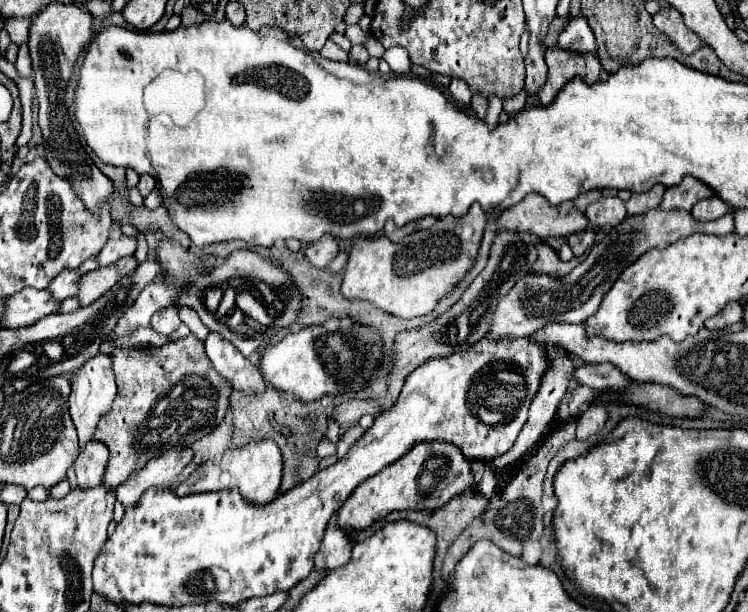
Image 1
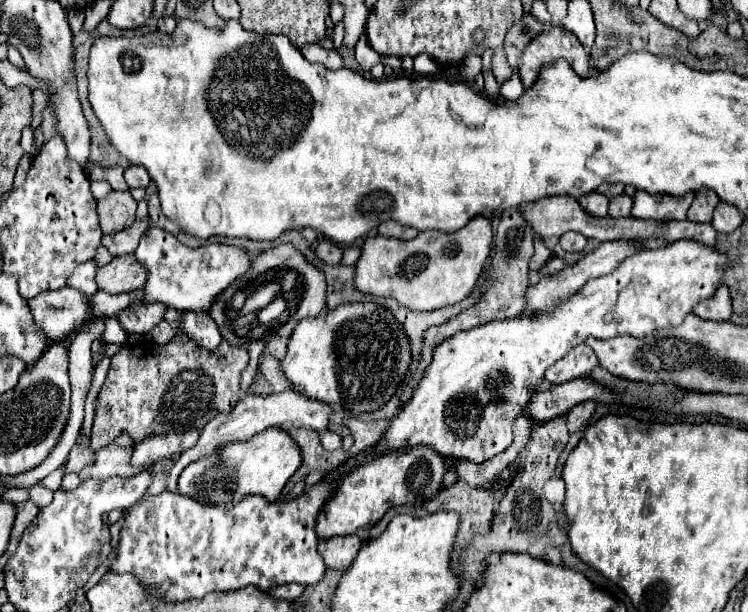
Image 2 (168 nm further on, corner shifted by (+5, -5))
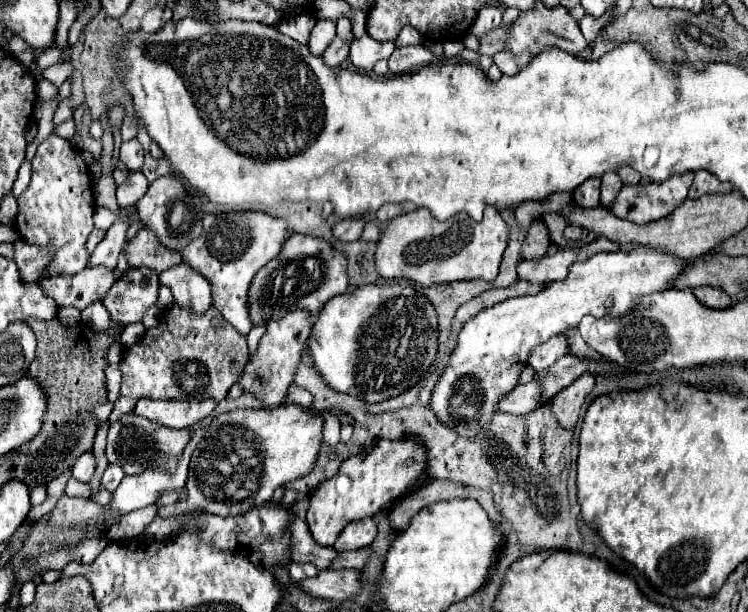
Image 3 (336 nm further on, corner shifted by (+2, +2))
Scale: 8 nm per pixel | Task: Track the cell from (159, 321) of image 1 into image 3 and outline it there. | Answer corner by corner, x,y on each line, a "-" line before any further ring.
149,268
131,270
107,292
103,298
103,306
109,310
111,318
119,324
135,324
141,322
143,314
157,304
159,278

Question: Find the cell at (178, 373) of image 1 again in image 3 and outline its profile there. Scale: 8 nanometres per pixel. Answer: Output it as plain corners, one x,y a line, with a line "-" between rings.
177,304
161,314
157,328
145,332
145,336
123,350
121,390
115,400
109,422
115,424
119,416
133,412
137,400
225,400
231,386
243,374
247,364
247,338
223,320
217,308
209,308
207,314
195,316
193,312
179,308

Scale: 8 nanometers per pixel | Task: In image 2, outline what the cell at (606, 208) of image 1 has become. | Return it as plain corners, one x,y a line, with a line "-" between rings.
590,193
590,195
584,195
578,199
580,207
584,211
588,211
590,215
596,215
596,217
604,217
608,215
608,197
600,195
600,193

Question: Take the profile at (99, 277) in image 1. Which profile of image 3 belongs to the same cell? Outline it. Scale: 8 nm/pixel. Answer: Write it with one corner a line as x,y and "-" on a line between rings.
147,228
139,230
137,236
123,246
123,252
129,268
151,268
157,274
181,262
179,254
175,250
167,250
165,246
161,246
153,232

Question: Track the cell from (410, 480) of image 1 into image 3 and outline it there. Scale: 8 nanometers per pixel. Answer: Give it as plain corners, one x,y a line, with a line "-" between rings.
379,440
379,444
375,444
373,448
347,458
341,464
339,472
331,480
325,480
321,486
317,486
311,496
311,506
307,510
307,526
315,542
321,546
333,546
337,536
349,522
363,520
381,512
387,504
395,502
405,490
417,484
425,476
425,468
427,468
427,448
417,440

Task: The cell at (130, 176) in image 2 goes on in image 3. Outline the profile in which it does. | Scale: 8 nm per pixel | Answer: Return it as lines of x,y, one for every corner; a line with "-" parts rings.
129,140
129,142
121,144
121,162
131,172
143,168
143,158
145,158
145,152
143,152
143,146
139,144
139,140

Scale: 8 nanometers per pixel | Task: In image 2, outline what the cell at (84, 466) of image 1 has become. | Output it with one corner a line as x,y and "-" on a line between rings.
122,433
120,437
114,439
114,443
96,451
96,461
92,463
90,469
86,469
86,473
90,471
90,477
108,477
108,475
130,477
132,473
136,473
134,465
130,463
132,453
134,441
126,433

